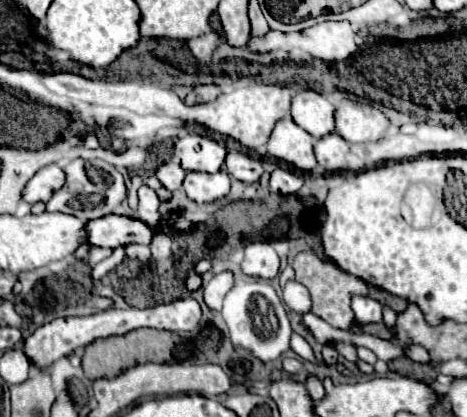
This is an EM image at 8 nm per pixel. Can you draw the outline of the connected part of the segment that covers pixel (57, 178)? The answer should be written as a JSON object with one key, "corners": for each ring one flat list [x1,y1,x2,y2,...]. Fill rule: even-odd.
{"corners":[[45,166,41,168,23,188,21,198,29,204,47,202,55,190,59,190,65,182,65,174,59,166]]}

